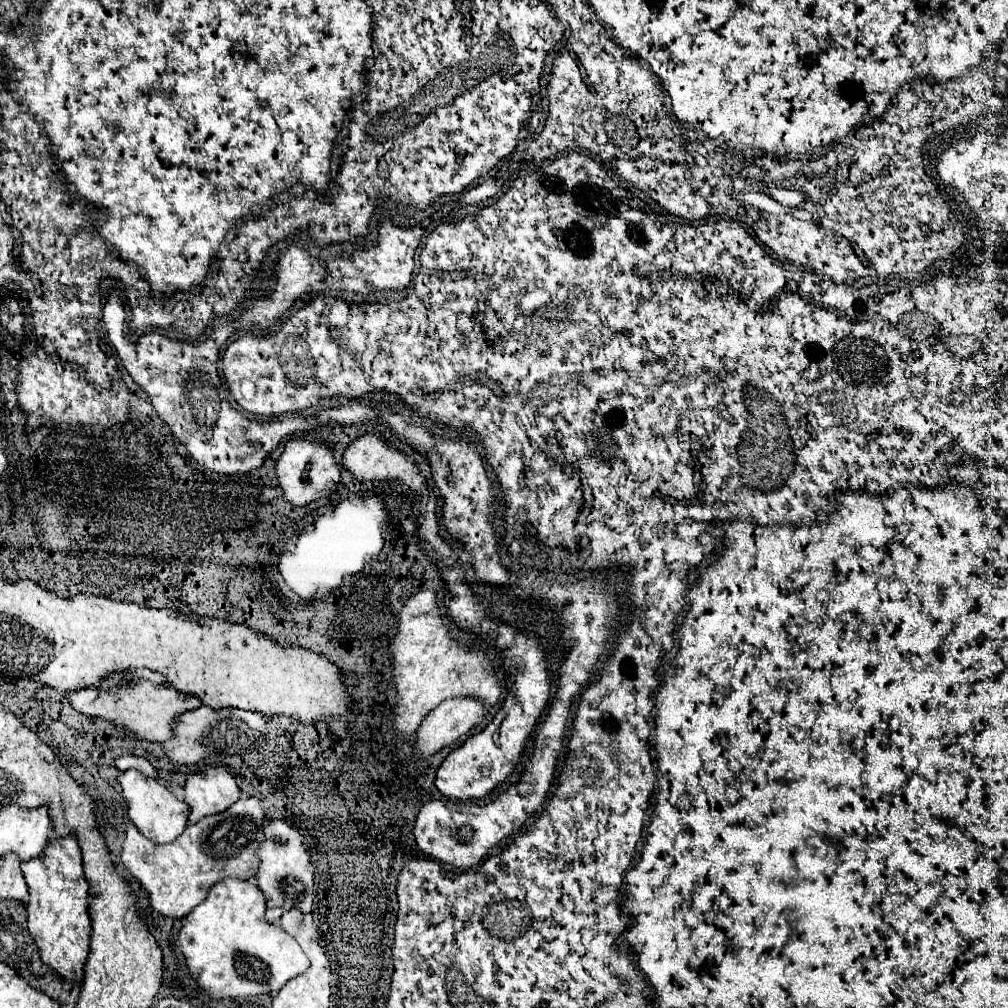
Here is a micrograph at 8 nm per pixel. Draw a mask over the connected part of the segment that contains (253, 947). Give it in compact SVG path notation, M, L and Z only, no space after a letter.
M224 878L210 888L208 898L198 904L182 924L178 934L178 946L186 958L188 970L196 984L214 1000L222 998L248 998L258 994L278 994L278 990L292 980L294 976L302 974L308 968L308 958L298 946L298 942L284 932L280 926L268 924L264 920L266 912L266 898L254 882L238 880L238 878Z

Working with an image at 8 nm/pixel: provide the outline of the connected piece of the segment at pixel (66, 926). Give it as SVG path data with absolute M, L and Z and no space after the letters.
M76 836L54 838L42 858L24 862L22 872L28 882L28 930L40 948L40 958L62 980L80 984L90 948L92 920L88 916L88 882L82 872L82 856Z

